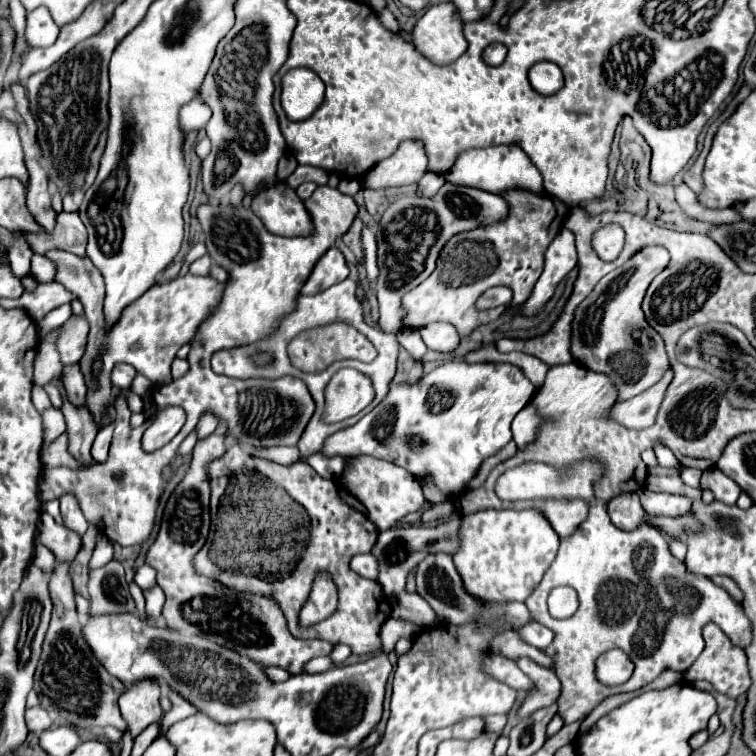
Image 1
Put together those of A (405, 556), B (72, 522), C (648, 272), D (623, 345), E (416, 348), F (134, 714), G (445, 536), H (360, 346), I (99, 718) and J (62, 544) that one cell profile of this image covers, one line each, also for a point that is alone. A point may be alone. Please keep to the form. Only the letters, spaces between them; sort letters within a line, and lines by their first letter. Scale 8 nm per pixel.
A G
B
C D
E
F
H
I
J

